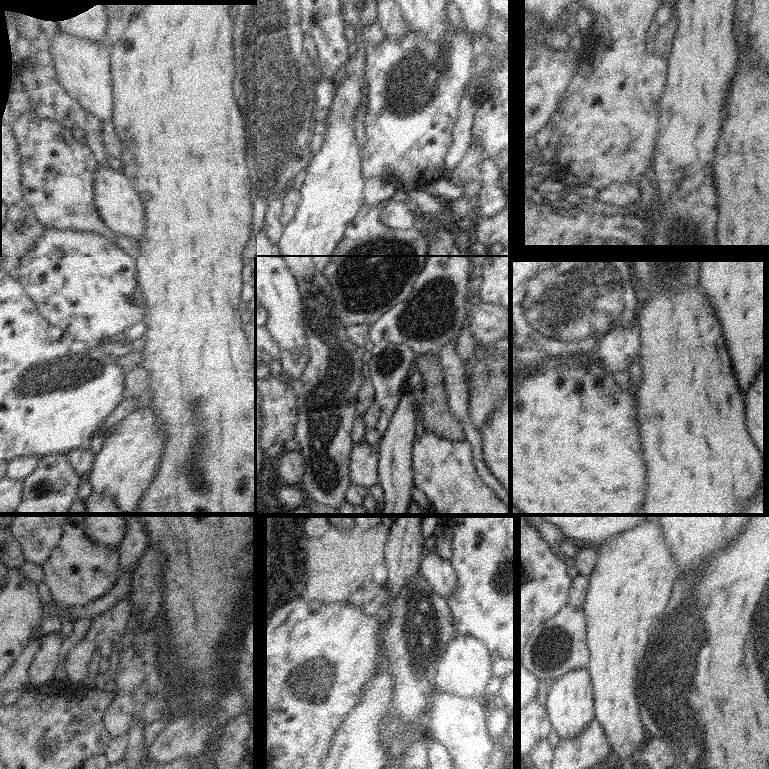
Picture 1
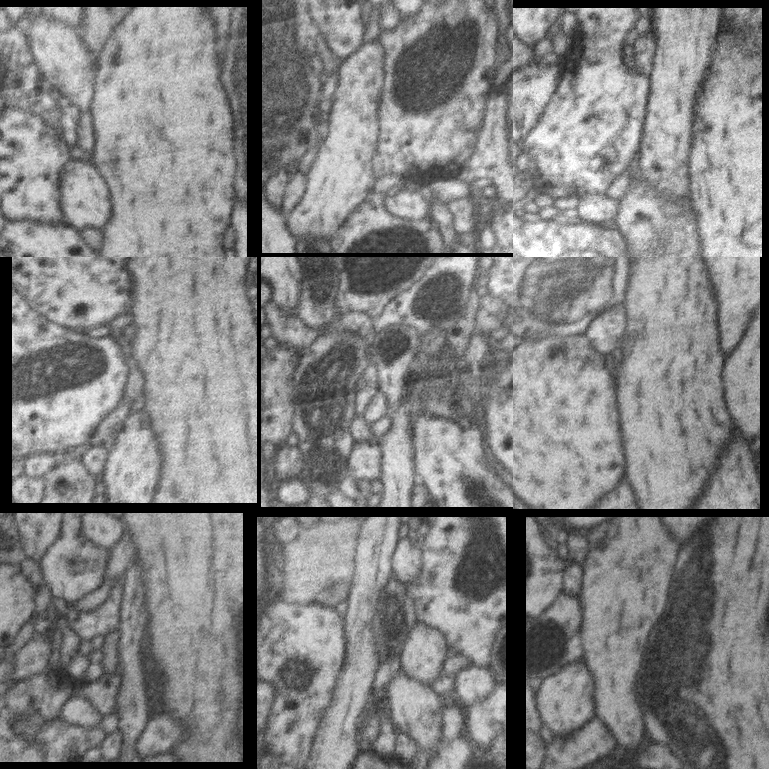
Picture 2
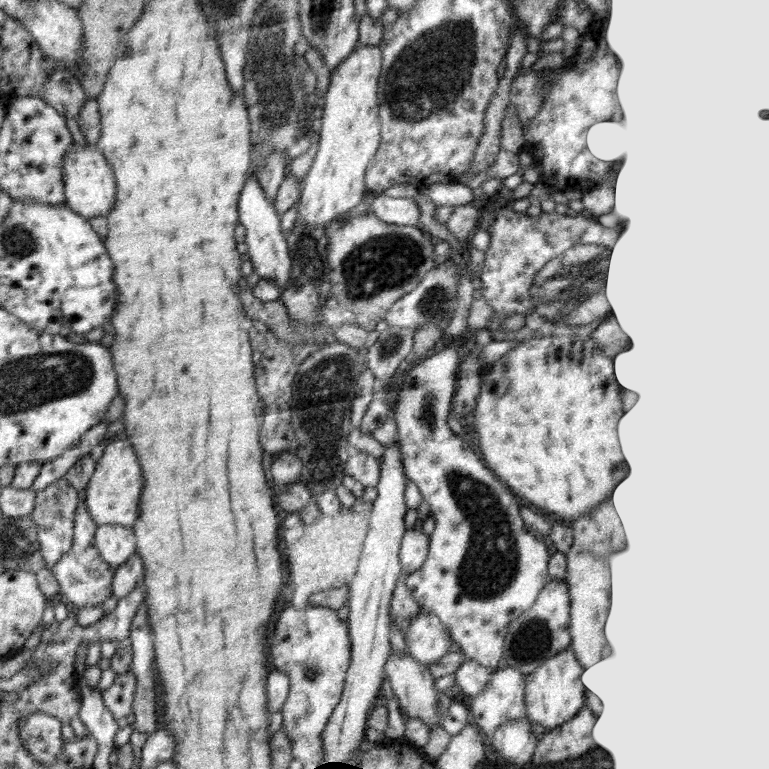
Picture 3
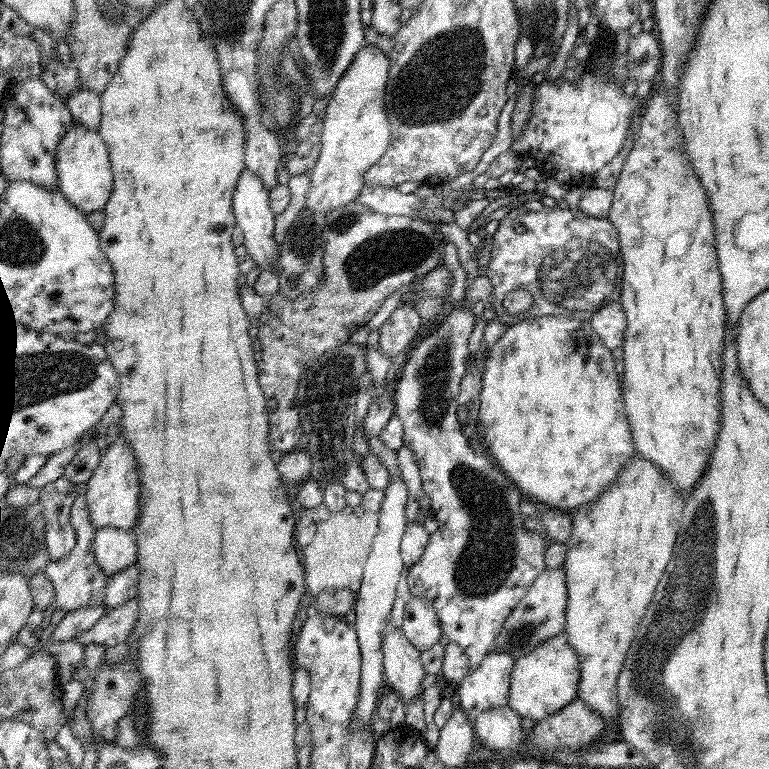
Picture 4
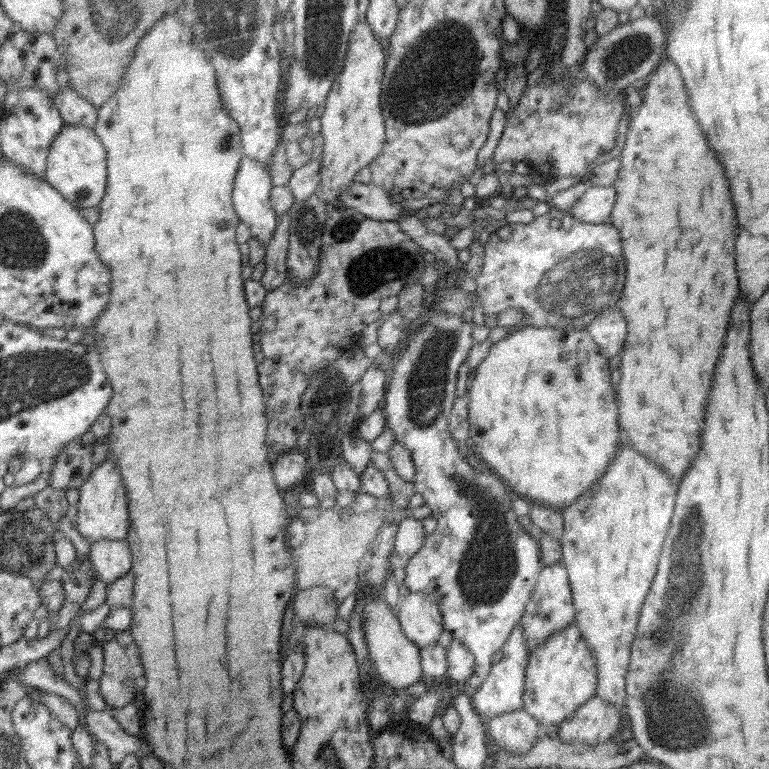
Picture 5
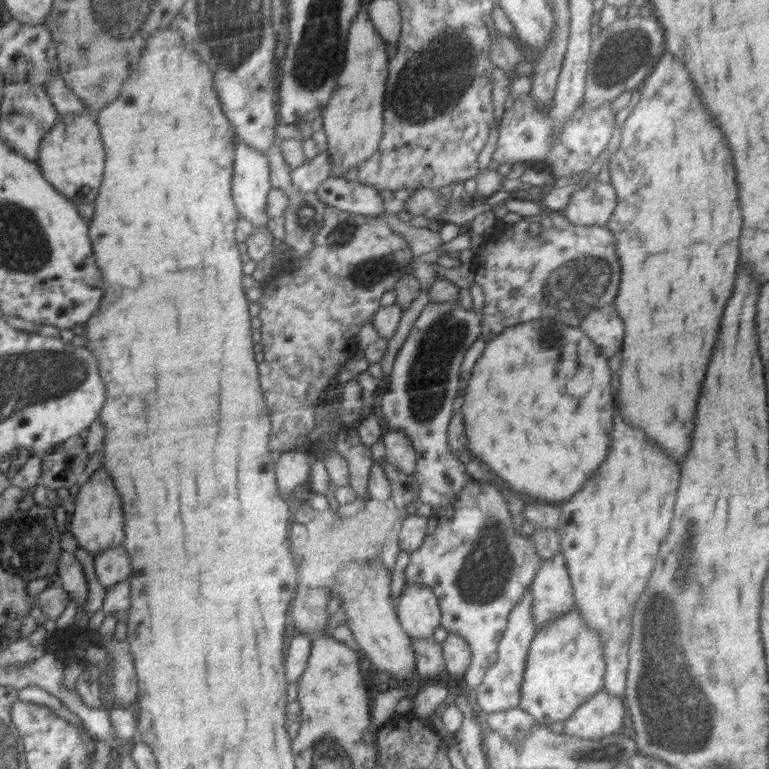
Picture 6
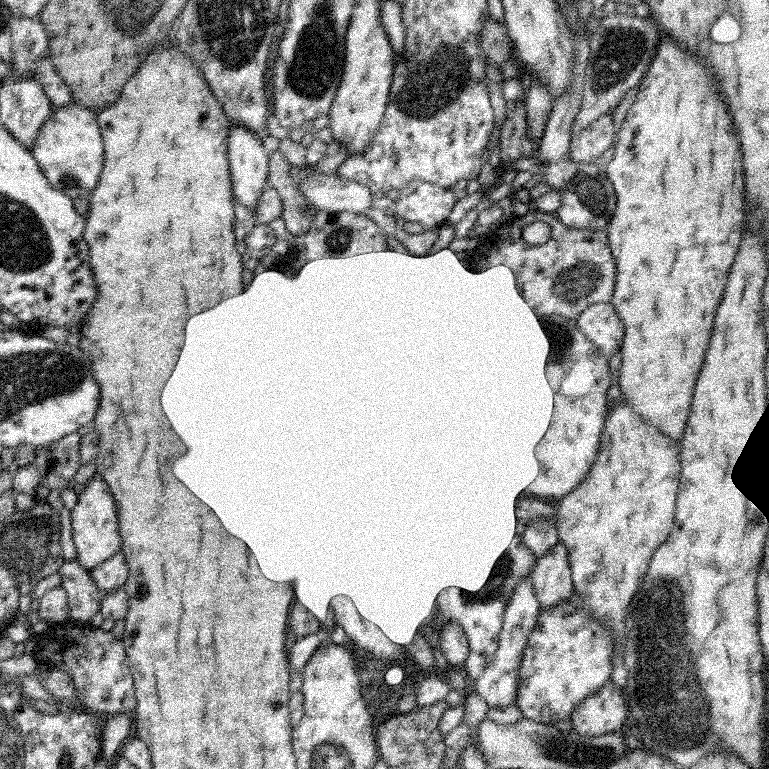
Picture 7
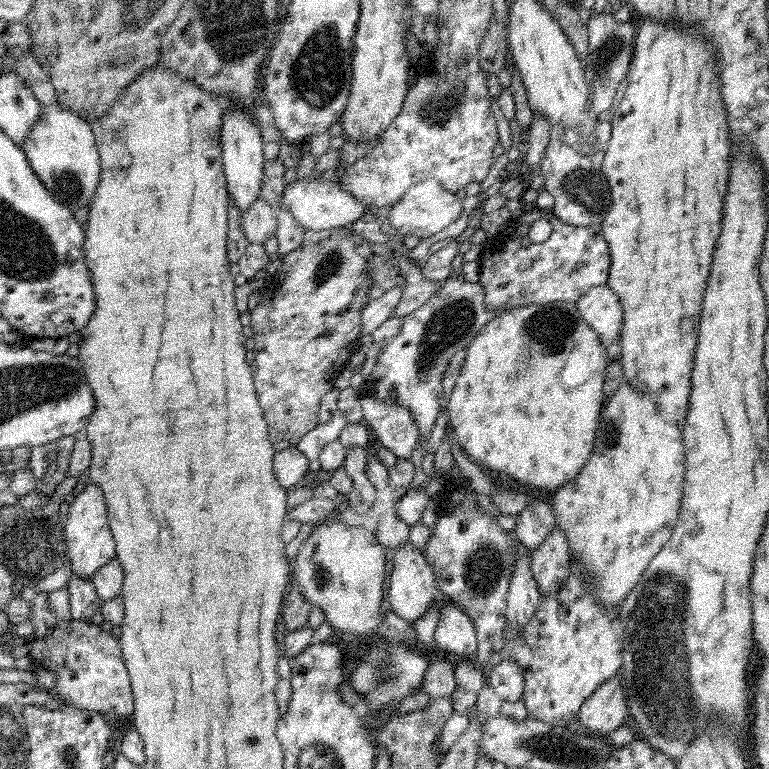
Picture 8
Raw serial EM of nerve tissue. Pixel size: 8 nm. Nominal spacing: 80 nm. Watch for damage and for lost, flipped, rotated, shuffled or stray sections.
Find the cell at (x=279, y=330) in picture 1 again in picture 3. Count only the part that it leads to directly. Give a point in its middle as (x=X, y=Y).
(x=268, y=250)

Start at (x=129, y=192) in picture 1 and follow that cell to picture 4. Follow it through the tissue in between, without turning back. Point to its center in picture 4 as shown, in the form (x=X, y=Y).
(x=86, y=176)

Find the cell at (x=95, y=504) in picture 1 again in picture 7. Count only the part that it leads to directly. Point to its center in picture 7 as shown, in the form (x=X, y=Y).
(x=113, y=574)

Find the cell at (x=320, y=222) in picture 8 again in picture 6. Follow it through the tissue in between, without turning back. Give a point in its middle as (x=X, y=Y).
(x=343, y=194)

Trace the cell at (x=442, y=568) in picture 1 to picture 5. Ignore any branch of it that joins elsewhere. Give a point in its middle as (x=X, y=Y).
(x=410, y=536)

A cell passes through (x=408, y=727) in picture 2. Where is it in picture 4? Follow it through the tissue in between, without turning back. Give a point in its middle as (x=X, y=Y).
(x=402, y=665)

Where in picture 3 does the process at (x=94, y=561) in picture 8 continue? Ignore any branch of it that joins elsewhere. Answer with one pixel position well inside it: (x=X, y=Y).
(x=114, y=495)

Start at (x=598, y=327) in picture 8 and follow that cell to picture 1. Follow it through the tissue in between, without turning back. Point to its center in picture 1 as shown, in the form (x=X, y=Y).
(x=618, y=350)

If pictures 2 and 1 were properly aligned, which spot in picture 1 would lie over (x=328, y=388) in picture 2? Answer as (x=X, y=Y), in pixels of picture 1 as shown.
(x=331, y=400)

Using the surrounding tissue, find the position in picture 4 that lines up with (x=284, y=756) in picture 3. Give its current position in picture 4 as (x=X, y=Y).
(x=302, y=760)

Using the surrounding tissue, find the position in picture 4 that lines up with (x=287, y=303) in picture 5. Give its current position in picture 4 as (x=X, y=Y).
(x=284, y=303)

